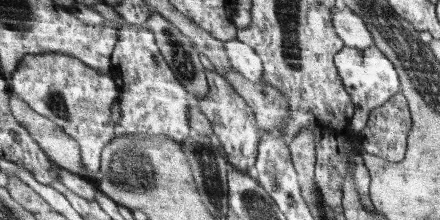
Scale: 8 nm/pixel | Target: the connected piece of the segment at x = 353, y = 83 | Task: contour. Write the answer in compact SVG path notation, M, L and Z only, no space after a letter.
M345 45L343 50L335 54L335 68L342 75L343 84L347 88L347 92L354 99L355 109L352 118L352 128L357 133L365 130L367 122L370 121L370 114L383 106L390 98L402 90L403 82L401 81L401 73L394 65L394 62L387 58L383 51L379 50L377 45L373 45L366 49L351 48Z

